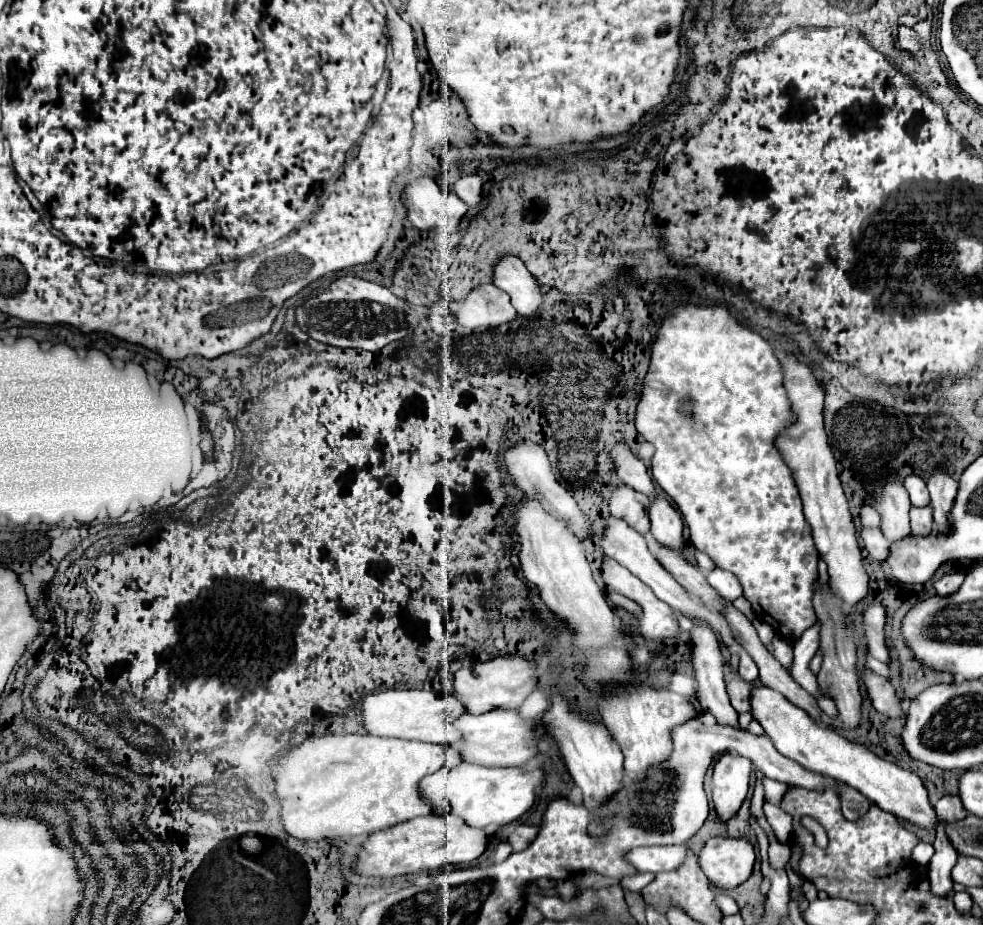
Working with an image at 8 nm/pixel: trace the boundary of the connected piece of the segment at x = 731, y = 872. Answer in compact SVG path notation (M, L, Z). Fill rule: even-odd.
M713 837L703 847L699 861L711 883L717 889L727 891L751 877L755 865L755 847L743 837Z

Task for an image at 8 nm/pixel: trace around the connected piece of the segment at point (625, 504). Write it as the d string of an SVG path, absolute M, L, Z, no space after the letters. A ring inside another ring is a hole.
M627 485L615 487L609 501L611 515L617 519L623 519L627 525L631 525L635 531L643 535L649 535L649 529L651 529L651 523L647 517L647 505L649 505L649 499Z

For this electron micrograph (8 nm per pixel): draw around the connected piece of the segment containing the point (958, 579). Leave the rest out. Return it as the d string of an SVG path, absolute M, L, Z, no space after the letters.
M951 573L951 575L945 575L943 579L939 579L935 583L935 589L939 595L951 595L953 591L959 589L961 583L963 583L963 573Z

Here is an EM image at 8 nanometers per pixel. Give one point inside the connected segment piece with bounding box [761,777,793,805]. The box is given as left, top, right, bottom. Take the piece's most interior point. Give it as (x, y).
(774, 790)

